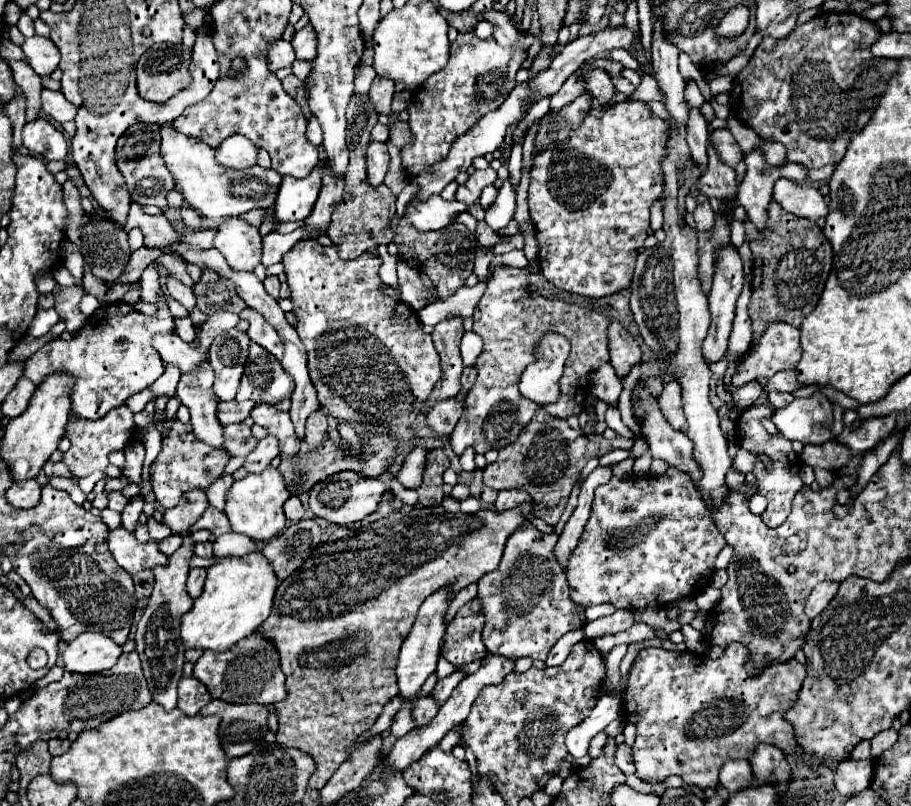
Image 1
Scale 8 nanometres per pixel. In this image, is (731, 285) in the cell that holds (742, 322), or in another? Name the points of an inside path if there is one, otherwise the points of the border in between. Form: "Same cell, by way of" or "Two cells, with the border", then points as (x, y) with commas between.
Two cells, with the border (727, 352), (729, 338), (731, 335), (731, 330), (735, 319), (735, 308), (737, 305), (737, 300), (740, 296), (740, 293), (742, 292), (745, 283)

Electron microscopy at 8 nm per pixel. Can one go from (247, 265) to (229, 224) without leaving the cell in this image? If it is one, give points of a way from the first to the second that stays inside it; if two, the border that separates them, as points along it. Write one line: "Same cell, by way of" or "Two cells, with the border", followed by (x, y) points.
Same cell, by way of (242, 245)

